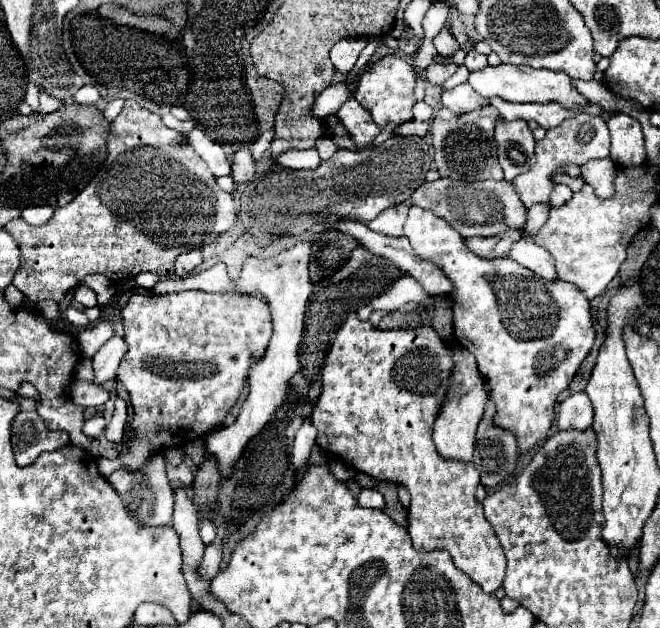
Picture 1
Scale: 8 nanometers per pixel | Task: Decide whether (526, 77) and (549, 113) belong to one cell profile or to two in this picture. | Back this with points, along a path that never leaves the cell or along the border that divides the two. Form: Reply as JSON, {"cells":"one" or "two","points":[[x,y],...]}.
{"cells":"two","points":[[509,102],[531,104],[548,104],[549,102],[558,102],[559,104],[561,104],[563,108],[571,109],[576,107]]}

